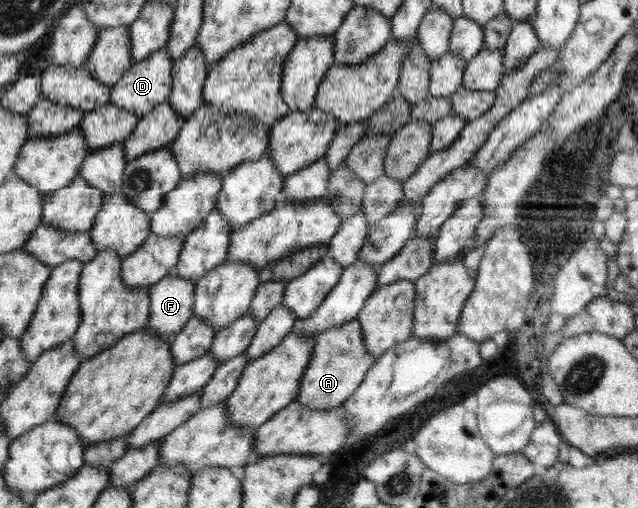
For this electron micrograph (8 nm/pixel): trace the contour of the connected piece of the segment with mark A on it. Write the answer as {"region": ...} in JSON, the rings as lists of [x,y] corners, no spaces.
{"region":[[[357,319],[334,326],[315,336],[312,355],[294,400],[315,410],[327,410],[342,405],[357,390],[369,368],[377,360],[366,349],[363,337],[365,336]]]}

